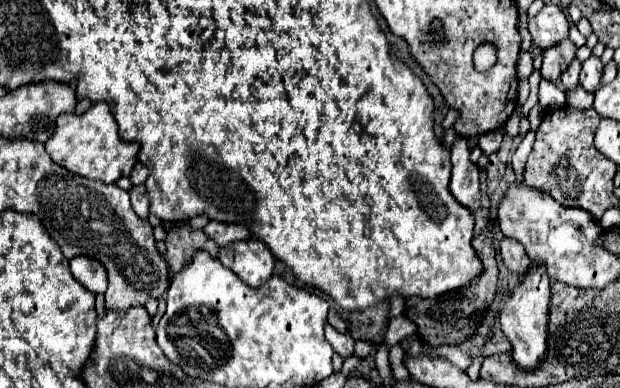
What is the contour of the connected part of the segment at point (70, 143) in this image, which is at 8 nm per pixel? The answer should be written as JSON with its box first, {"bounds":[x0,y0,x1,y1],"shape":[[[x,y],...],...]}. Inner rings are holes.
{"bounds":[45,101,137,183],"shape":[[[105,101],[95,103],[83,115],[67,113],[57,117],[57,127],[51,139],[45,143],[47,153],[61,167],[103,183],[115,183],[119,177],[129,177],[133,165],[137,163],[137,143],[127,143],[119,139],[117,123]]]}

